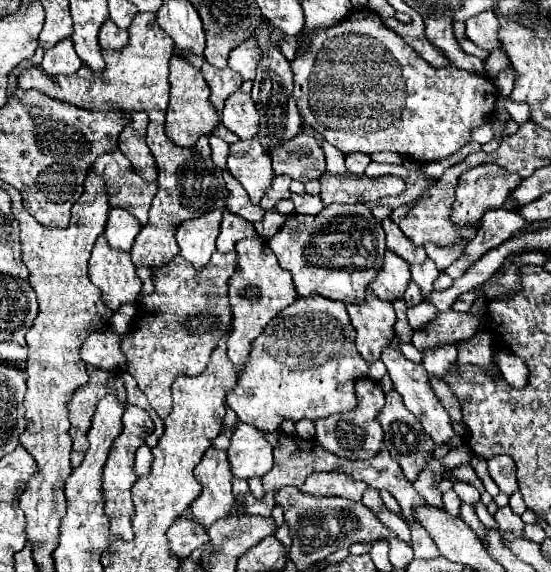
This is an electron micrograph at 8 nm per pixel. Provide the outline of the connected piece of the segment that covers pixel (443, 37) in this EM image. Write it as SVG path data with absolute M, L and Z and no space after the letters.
M423 17L427 41L437 47L453 67L483 73L483 61L467 55L453 37L453 21L449 17Z

